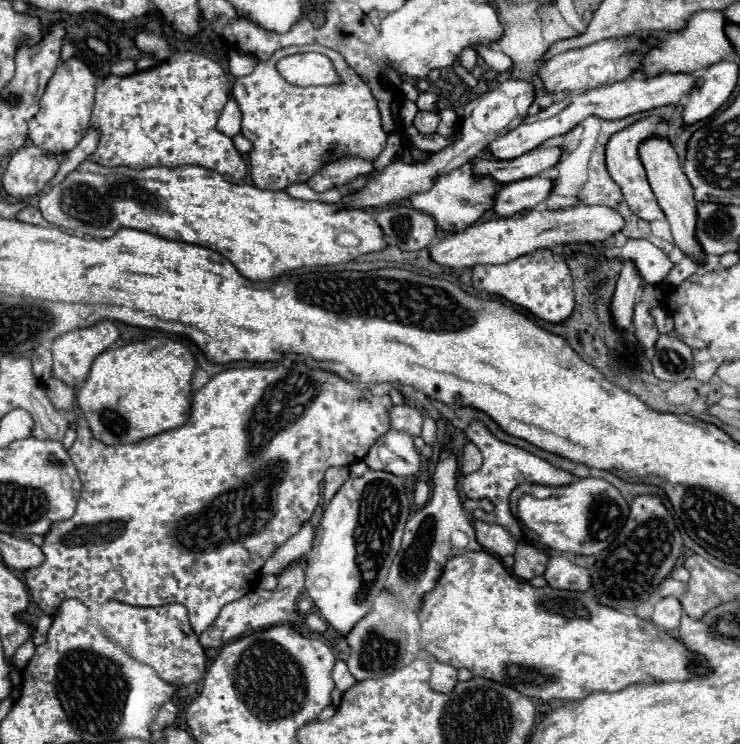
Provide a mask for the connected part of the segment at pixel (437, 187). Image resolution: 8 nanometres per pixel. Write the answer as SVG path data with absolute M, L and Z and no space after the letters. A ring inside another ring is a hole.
M466 162L464 166L452 170L450 174L438 176L428 192L412 194L408 200L412 202L412 206L416 210L430 214L442 230L454 234L454 232L466 230L468 226L476 224L488 210L492 210L500 188L502 188L502 184L498 184L492 176L474 174L474 164Z

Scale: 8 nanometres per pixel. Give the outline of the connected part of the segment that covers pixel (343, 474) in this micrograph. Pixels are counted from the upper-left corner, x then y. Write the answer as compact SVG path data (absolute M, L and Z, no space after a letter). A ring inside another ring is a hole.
M336 466L336 468L326 470L326 476L324 476L324 500L326 500L326 504L332 500L336 490L344 484L344 478L348 478L346 466Z

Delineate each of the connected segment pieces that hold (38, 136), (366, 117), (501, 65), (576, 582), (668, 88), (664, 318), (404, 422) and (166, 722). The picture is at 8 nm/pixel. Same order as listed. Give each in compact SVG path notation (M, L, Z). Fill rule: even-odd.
M70 58L58 64L56 74L52 76L52 82L48 82L48 90L40 100L40 112L28 122L28 138L32 140L32 144L54 156L62 156L72 150L90 128L94 90L96 78L82 60Z
M320 44L282 48L276 54L272 54L268 62L258 62L252 74L236 78L232 88L232 98L238 102L238 108L242 112L242 134L254 144L254 150L248 154L250 172L252 172L253 183L262 190L286 190L290 184L308 182L328 162L340 160L344 156L374 160L386 146L388 134L380 126L378 106L376 100L372 98L368 84L348 66L348 62L340 52ZM298 52L320 52L328 56L340 76L340 82L330 86L306 86L306 88L286 82L282 74L276 70L276 62L284 56L298 54Z
M496 44L496 46L478 46L476 52L478 52L478 54L484 58L484 62L486 62L492 70L496 70L496 72L510 72L512 66L514 66L512 58L506 56L506 54L500 50L498 44Z
M554 554L550 558L544 578L552 588L560 588L560 590L586 592L590 588L590 572L586 568L576 566L574 562L570 562L560 554Z
M640 72L620 80L620 82L614 82L608 86L598 86L600 90L596 88L596 90L586 90L586 92L566 93L565 97L548 108L527 116L518 128L496 138L488 146L488 150L498 160L512 160L512 158L518 158L518 156L538 148L540 144L544 144L546 140L550 140L554 136L568 134L572 128L576 128L588 116L598 116L604 120L620 120L630 114L646 112L646 110L652 110L658 106L678 104L682 100L682 96L686 96L692 90L694 84L696 84L696 80L690 74L662 74L656 78L644 78L644 74Z
M654 306L650 310L650 314L652 314L652 318L654 318L654 322L656 322L656 326L658 326L660 332L664 332L664 334L670 334L672 332L672 328L674 328L672 326L672 318L670 318L670 314L664 308Z
M404 404L404 406L392 406L388 410L388 414L390 414L390 424L392 424L394 430L406 432L406 434L412 434L412 436L420 434L422 414L416 408L412 408L408 404Z
M166 702L166 704L160 708L158 716L156 716L156 724L158 724L160 728L168 728L168 726L172 726L172 724L174 724L176 714L178 714L176 704L174 704L174 702Z

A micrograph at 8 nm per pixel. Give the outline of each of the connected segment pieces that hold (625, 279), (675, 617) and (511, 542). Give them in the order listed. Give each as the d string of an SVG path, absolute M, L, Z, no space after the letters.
M624 262L620 278L616 282L612 302L610 302L610 314L612 314L612 322L616 328L620 328L620 330L630 328L636 294L640 290L640 286L642 286L640 274L636 274L636 268L632 266L632 262Z
M666 596L666 598L656 600L656 604L654 604L654 614L652 614L652 622L654 622L658 628L664 628L664 630L674 630L674 628L678 628L680 616L682 616L682 606L680 606L680 602L678 602L676 598Z
M478 522L476 524L476 538L480 542L482 548L486 548L488 552L504 558L504 556L512 556L516 552L516 544L518 540L506 532L502 526L498 524L486 524L486 522Z

